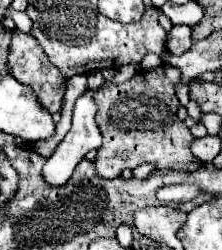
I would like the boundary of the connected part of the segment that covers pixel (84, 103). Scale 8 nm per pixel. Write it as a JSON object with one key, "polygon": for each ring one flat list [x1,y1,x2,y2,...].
{"polygon":[[91,72,87,78,89,78,89,90,87,90,83,96,79,96,77,102,75,102,75,108,73,108,73,126,71,126,71,130,67,132,67,136,63,138,63,142,55,148,55,152,49,156,49,160,47,160,45,166,43,166,43,178,45,178,51,186,63,186,63,184,71,178,71,174,73,174,77,162,83,160,85,154,87,154,91,148,99,148,99,146,101,146,101,132,99,132,99,128,97,128,97,124,95,124,95,114,97,114,95,94,97,94,99,86,103,84,103,78,101,78,101,72]]}

